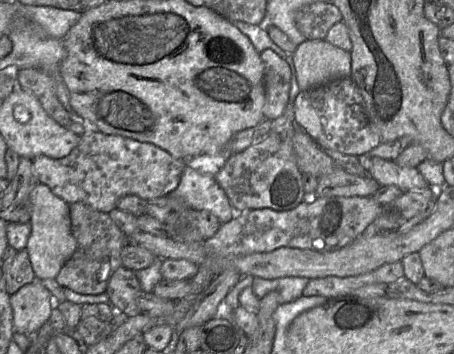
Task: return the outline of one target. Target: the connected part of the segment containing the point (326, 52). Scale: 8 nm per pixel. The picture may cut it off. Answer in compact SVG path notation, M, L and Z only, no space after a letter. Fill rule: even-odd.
M306 40L292 54L301 91L351 76L351 52L324 40Z

